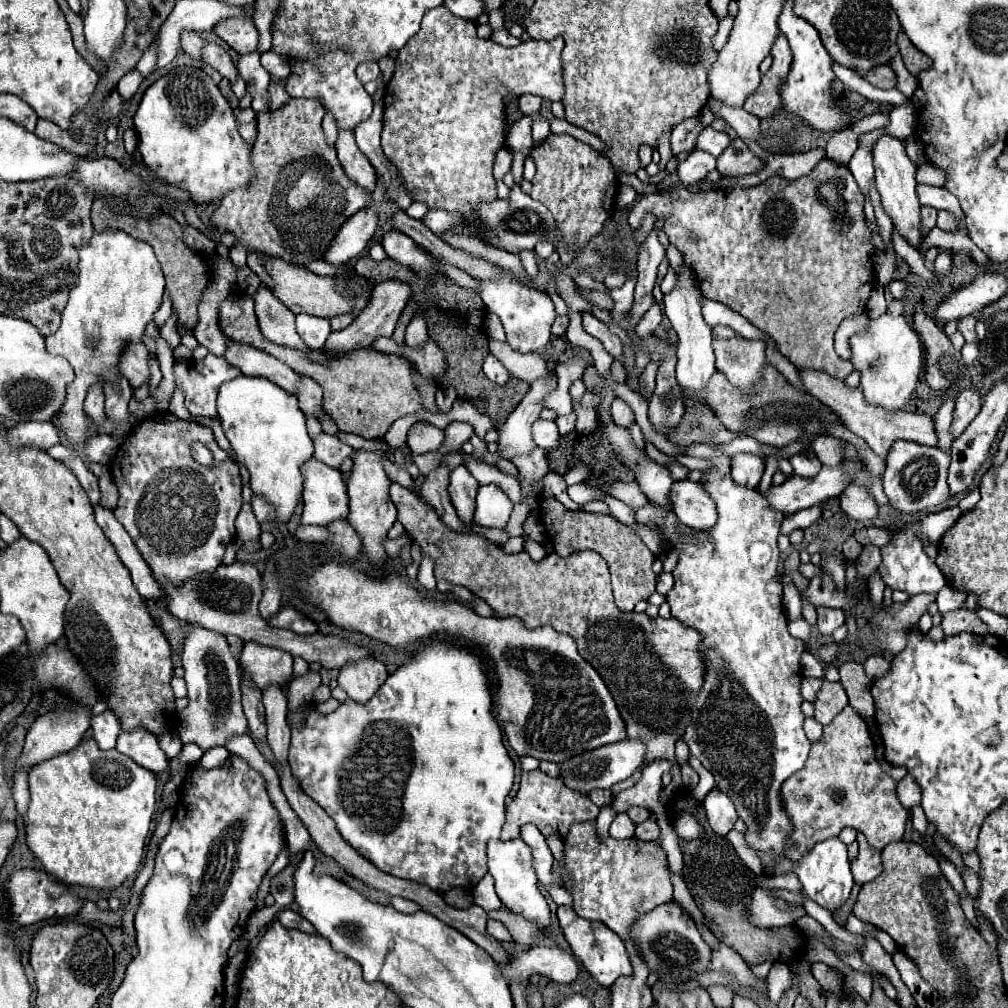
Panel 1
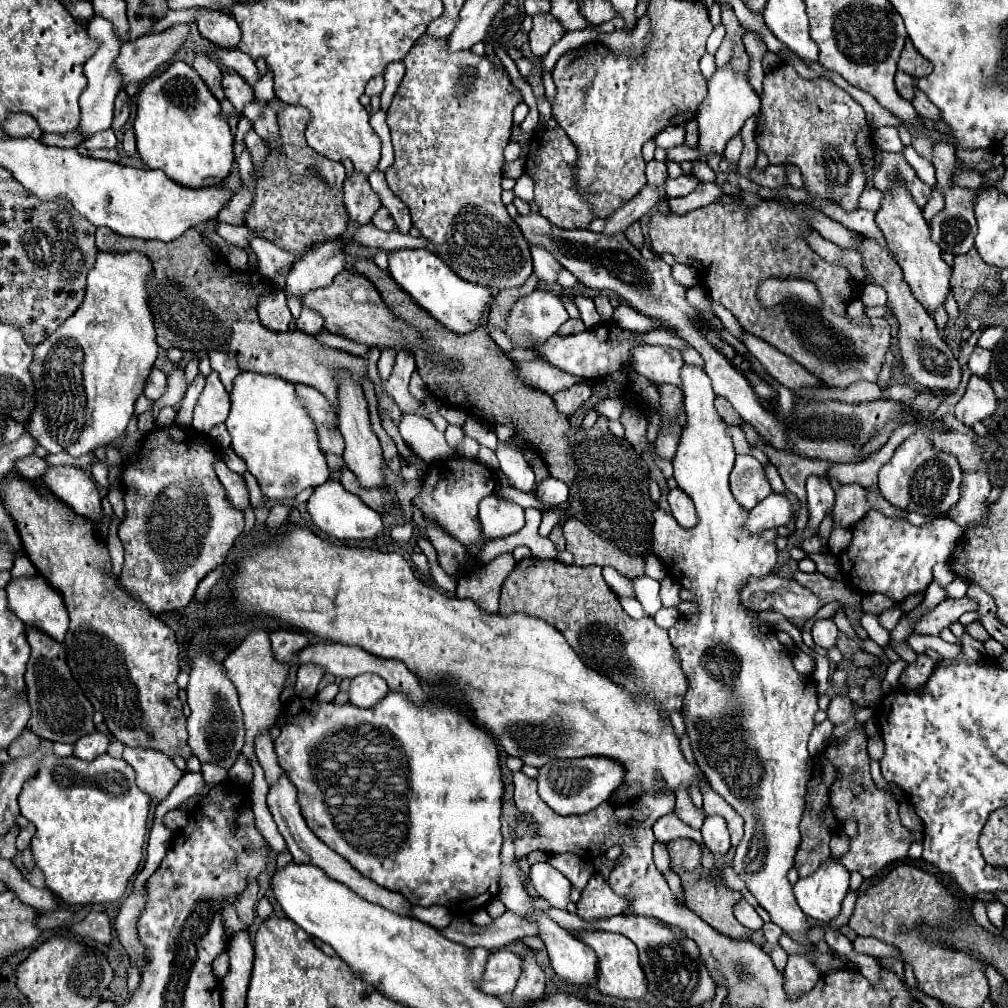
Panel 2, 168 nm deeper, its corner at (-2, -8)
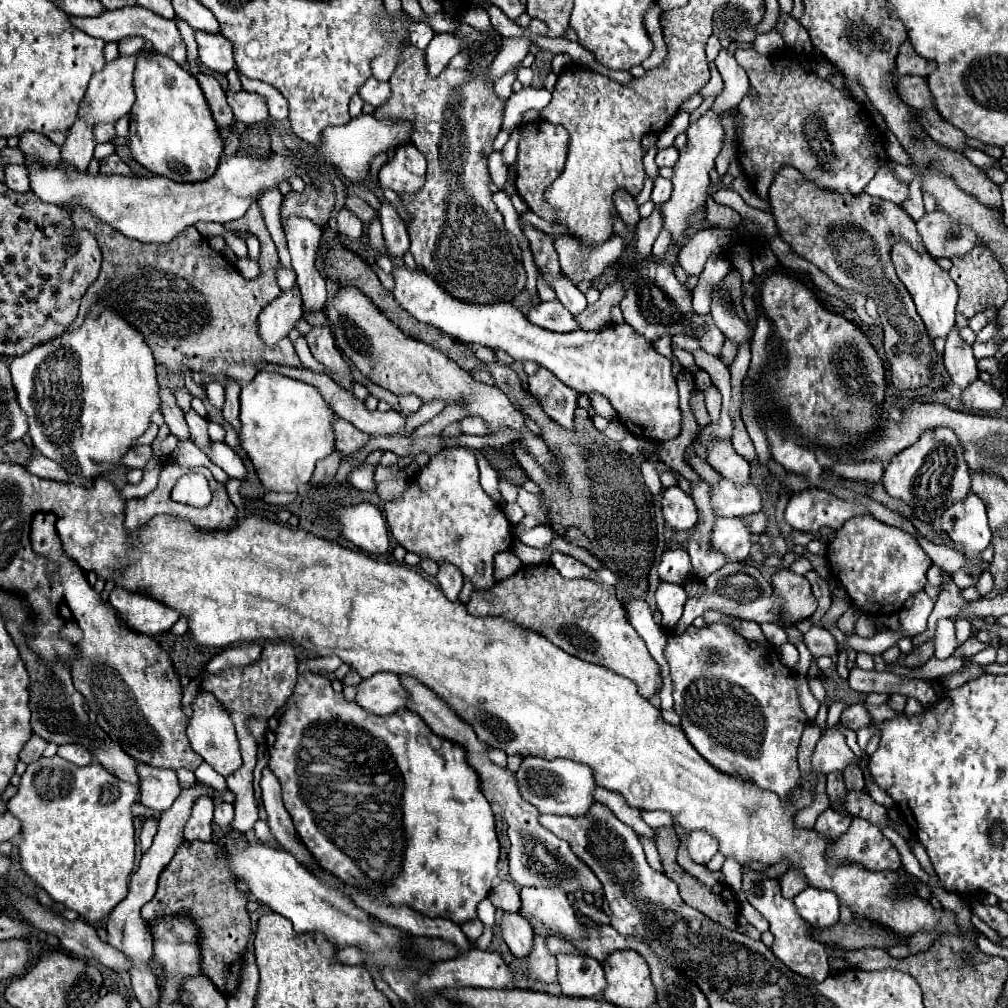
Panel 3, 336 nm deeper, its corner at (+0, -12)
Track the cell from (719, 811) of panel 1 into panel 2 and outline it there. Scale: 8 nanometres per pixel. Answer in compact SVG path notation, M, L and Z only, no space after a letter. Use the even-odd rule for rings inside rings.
M708 816L700 828L706 848L712 854L726 854L730 850L730 836L722 816Z

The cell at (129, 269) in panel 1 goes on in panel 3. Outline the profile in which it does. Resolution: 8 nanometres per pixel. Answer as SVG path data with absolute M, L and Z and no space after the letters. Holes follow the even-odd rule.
M102 298L88 310L82 326L40 344L22 356L10 358L10 374L18 404L28 416L28 434L36 444L36 450L80 476L96 478L100 472L116 468L132 442L146 432L152 412L160 406L154 366L156 362L144 336L116 310L108 308Z

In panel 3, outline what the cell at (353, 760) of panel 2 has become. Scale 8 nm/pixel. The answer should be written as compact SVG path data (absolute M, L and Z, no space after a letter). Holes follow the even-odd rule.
M300 674L298 676L298 684L296 684L294 694L268 720L266 744L268 744L268 754L270 754L268 766L278 776L278 780L282 784L284 806L292 816L292 822L294 822L294 826L298 830L298 836L302 838L302 842L308 846L308 850L320 862L322 868L326 868L328 872L336 874L346 884L354 884L358 888L364 888L374 898L386 898L386 900L378 900L382 904L394 904L394 906L396 904L406 904L406 906L410 906L412 910L416 910L420 914L426 914L430 918L438 918L438 916L448 918L448 920L452 920L456 924L462 924L466 920L476 918L476 906L488 896L488 892L492 888L492 882L498 876L496 864L498 864L498 856L500 856L500 846L498 846L498 836L496 836L496 830L494 830L494 814L492 814L490 802L482 794L478 772L474 772L474 800L470 800L470 798L466 800L464 796L456 798L454 788L452 788L452 784L456 784L464 792L464 768L452 768L456 772L446 774L446 766L454 764L458 760L456 750L454 748L448 750L448 746L458 746L458 752L462 754L466 750L460 744L432 734L425 722L410 710L398 710L398 712L394 712L390 716L374 716L374 714L362 710L356 702L346 702L342 694L336 694L332 690L328 678L316 676L316 674Z

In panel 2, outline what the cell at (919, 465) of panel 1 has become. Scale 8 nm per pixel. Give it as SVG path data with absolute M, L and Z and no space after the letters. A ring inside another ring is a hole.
M916 432L908 436L882 466L878 474L878 488L882 496L898 508L940 518L946 516L946 512L958 502L960 480L962 470L960 464L956 464L956 456L948 456L948 452L936 452L936 448L932 448L932 440L928 440L924 432Z

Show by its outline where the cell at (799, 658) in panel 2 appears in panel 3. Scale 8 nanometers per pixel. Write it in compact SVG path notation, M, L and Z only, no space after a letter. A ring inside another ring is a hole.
M786 642L782 648L780 648L780 660L782 660L782 664L786 664L788 668L794 668L796 664L798 664L798 650L796 650L796 646L794 644L790 644L790 642Z

